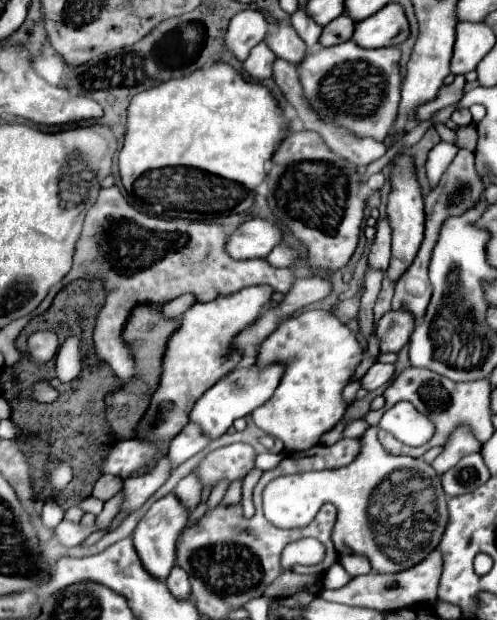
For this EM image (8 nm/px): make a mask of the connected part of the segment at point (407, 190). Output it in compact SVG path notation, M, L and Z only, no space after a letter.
M395 157L393 159L391 183L393 183L393 191L391 191L389 203L387 203L387 217L393 227L393 253L391 253L391 263L389 263L385 275L387 275L387 279L391 279L395 283L409 269L409 265L413 263L413 259L419 251L419 245L423 241L423 229L425 229L425 225L423 225L425 211L423 211L423 197L421 197L421 189L417 183L417 175L415 175L411 157Z

